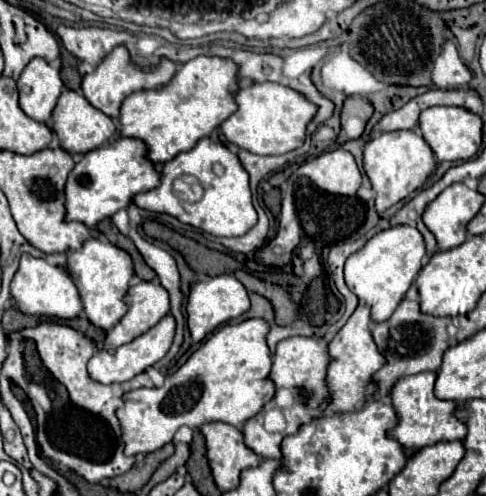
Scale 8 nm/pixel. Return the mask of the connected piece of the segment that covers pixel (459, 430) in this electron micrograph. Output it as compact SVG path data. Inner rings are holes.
M434 372L404 376L390 390L390 398L392 398L392 406L396 410L398 424L392 430L388 430L388 436L394 438L408 452L416 452L416 450L436 444L436 442L464 440L464 436L466 436L466 426L460 420L456 420L456 416L454 416L456 404L438 400L434 396L434 380L436 380Z

